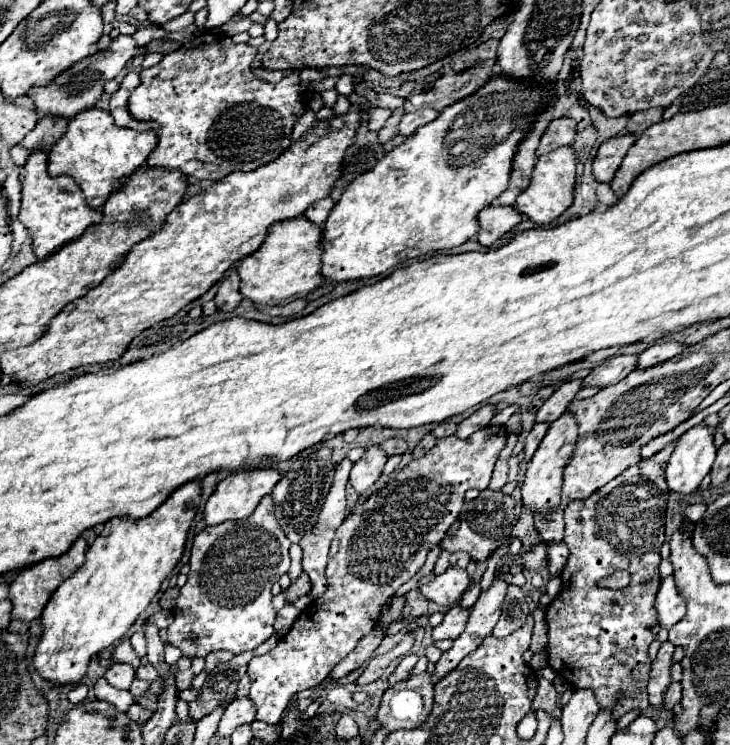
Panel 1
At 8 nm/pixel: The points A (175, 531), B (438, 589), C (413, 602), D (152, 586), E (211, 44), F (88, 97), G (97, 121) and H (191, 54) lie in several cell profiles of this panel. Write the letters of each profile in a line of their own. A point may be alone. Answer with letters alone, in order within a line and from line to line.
A D
B
C
E H
F
G

